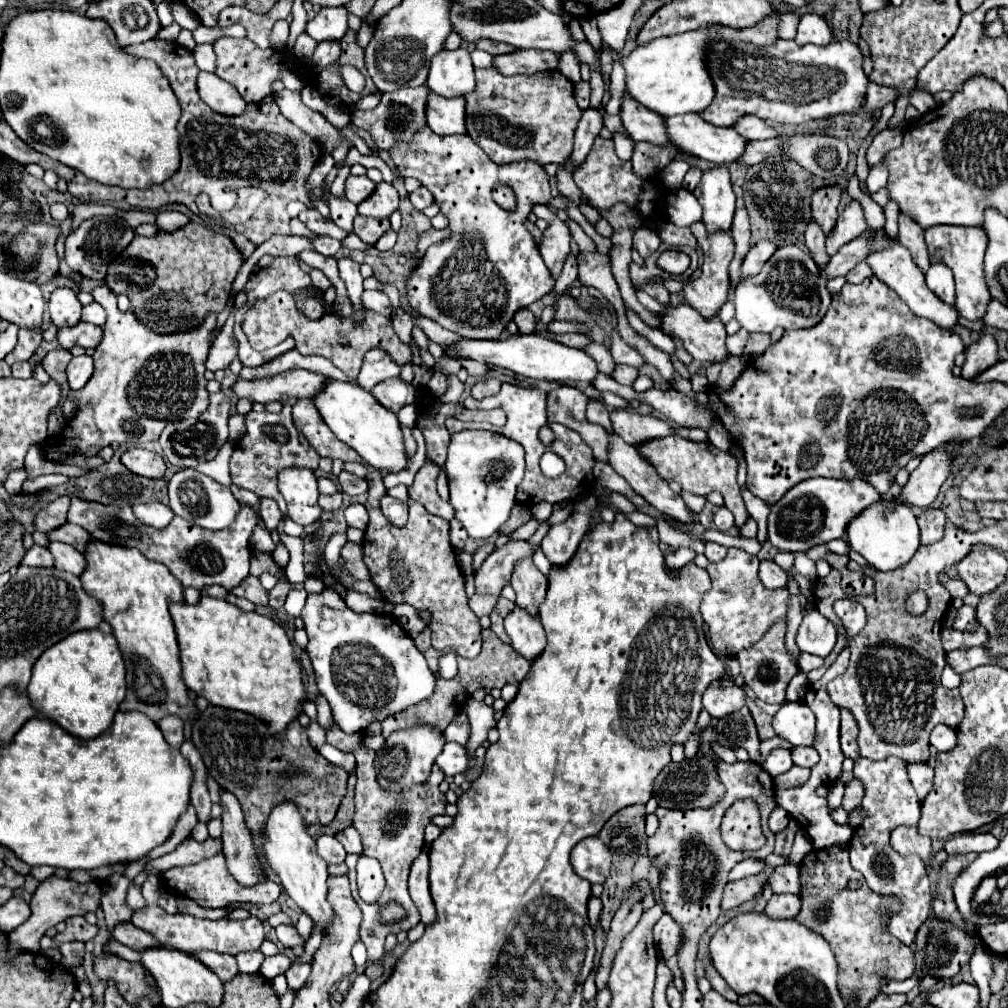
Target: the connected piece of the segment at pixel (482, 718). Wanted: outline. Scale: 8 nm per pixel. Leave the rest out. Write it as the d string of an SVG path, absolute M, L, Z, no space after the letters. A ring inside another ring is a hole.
M470 698L466 702L466 708L464 712L470 716L470 726L472 726L472 734L470 734L470 740L466 744L466 750L469 756L469 766L466 772L457 774L454 776L453 781L460 786L465 780L466 775L475 764L475 751L488 736L488 730L496 726L496 720L494 720L494 708L492 706L486 706L484 702L478 702L474 698Z

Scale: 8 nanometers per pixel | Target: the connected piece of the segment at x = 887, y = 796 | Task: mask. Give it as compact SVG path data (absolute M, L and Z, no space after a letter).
M888 756L884 760L858 758L854 764L854 776L864 786L862 810L864 820L854 830L850 840L850 862L866 878L868 886L876 894L894 894L902 900L902 912L890 920L890 932L902 940L906 946L912 946L916 940L918 928L926 922L932 908L932 888L926 874L926 866L918 856L902 858L890 848L890 832L900 824L918 824L920 804L914 792L914 786L908 780L906 762L898 756Z

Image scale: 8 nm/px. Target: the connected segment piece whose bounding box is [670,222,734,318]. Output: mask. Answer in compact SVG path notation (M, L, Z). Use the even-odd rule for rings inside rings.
M694 222L690 226L690 230L694 232L698 246L704 252L704 264L702 264L702 274L698 280L686 284L682 288L682 294L670 294L670 304L678 306L682 302L686 302L688 306L692 306L696 312L700 312L704 318L712 318L718 314L720 306L728 300L728 292L730 292L730 280L728 280L728 264L734 256L734 238L732 238L732 230L730 232L714 232L714 236L710 236L710 232L706 232L706 224L702 222Z

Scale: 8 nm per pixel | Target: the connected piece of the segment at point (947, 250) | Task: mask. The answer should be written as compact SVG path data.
M934 226L926 230L926 246L932 264L946 264L954 272L956 280L956 308L960 316L976 322L984 316L986 304L990 302L990 292L984 282L984 252L986 234L982 228L972 226Z

